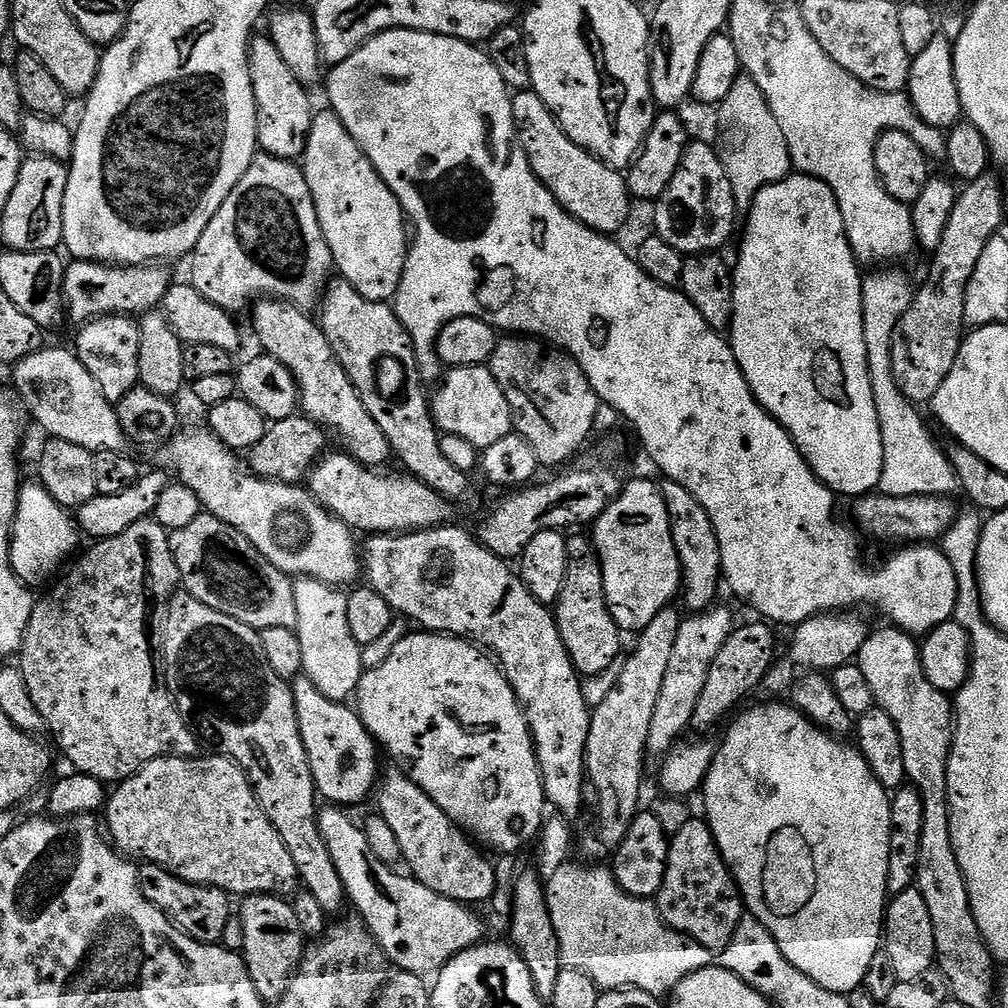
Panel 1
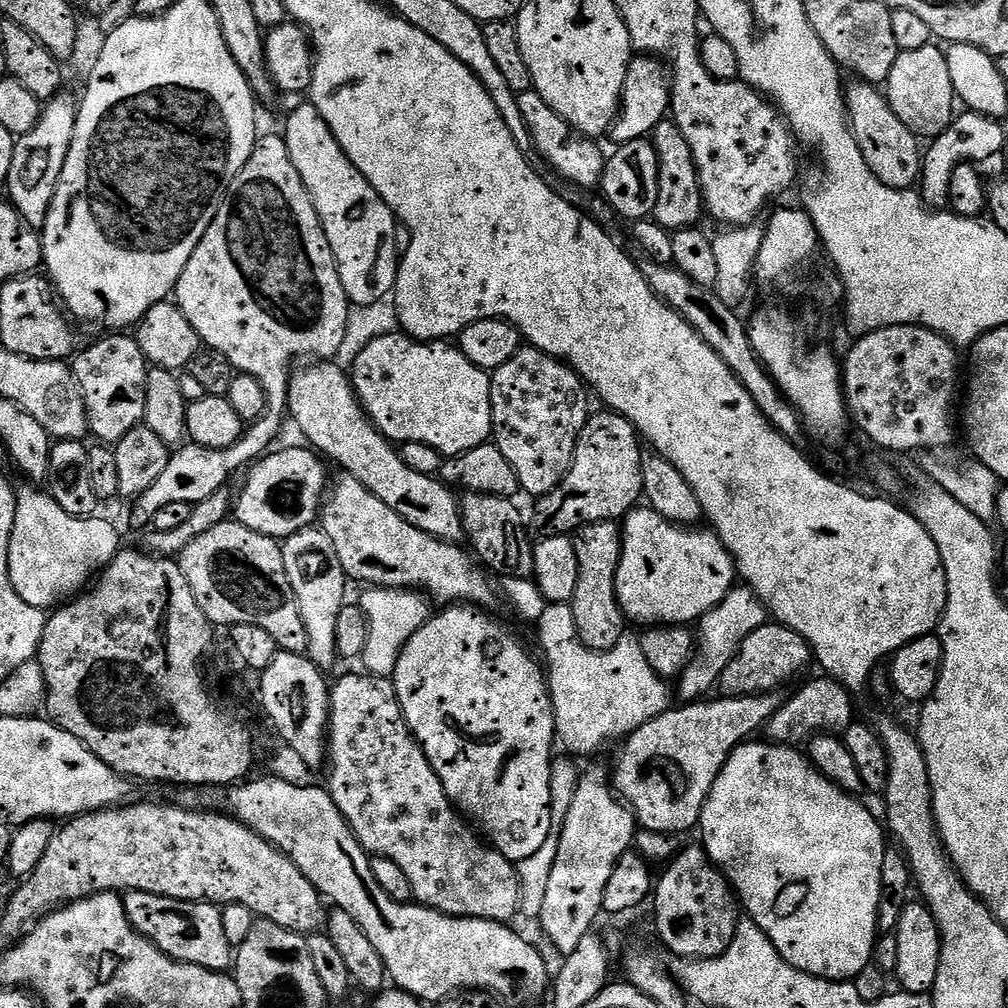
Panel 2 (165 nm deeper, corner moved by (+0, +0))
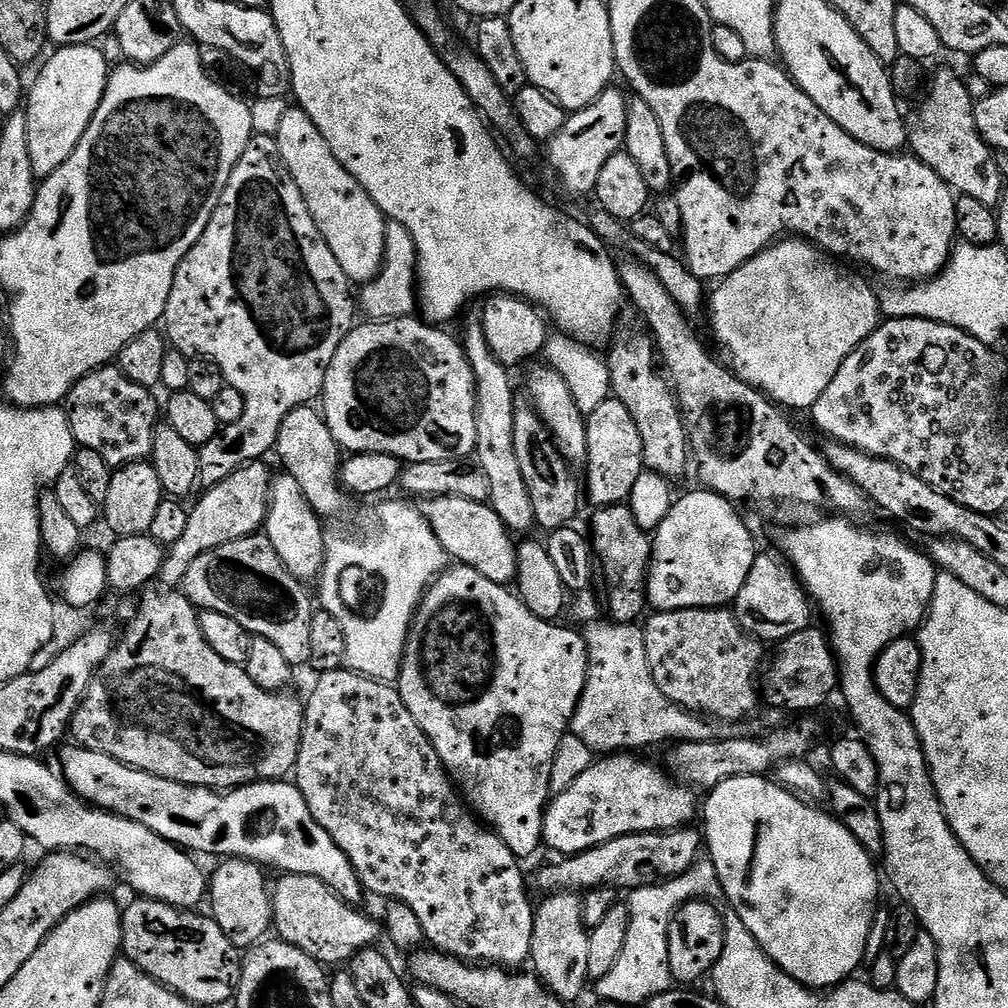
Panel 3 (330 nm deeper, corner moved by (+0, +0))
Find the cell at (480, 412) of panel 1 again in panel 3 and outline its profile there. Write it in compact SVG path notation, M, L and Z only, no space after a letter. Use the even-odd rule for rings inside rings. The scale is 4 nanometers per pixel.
M415 315L399 316L396 320L378 320L375 322L357 323L348 337L338 346L338 354L330 362L326 370L326 382L322 393L322 415L330 426L330 434L340 443L341 449L348 454L373 452L374 454L390 454L405 465L418 462L442 462L443 460L462 460L471 457L476 451L476 383L470 362L466 362L464 345L443 327L433 326Z

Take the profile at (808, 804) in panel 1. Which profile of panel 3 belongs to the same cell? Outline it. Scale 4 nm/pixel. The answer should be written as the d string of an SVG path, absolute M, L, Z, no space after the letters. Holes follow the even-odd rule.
M751 776L750 778L730 778L726 782L722 782L718 787L711 789L707 793L708 801L703 801L702 804L702 820L704 816L704 828L702 827L702 836L706 841L706 852L709 857L711 857L712 862L716 869L718 870L718 878L720 879L720 890L723 899L728 899L728 908L738 914L738 918L742 918L742 922L746 925L746 930L750 930L750 934L758 942L758 946L765 954L772 959L777 966L781 968L786 974L790 974L790 978L794 978L798 983L804 984L807 988L813 990L831 990L838 984L844 983L845 980L855 977L857 975L856 967L861 967L864 964L864 951L866 950L866 940L869 937L870 926L872 925L872 919L876 917L876 909L878 907L878 901L876 899L880 896L880 880L882 884L882 876L878 871L876 873L876 868L874 865L874 858L869 855L867 850L861 846L854 834L850 834L850 830L846 830L846 826L842 826L842 822L837 820L835 816L832 815L831 811L825 810L820 806L813 806L807 800L801 800L799 796L795 796L793 792L786 791L780 784L776 783L775 779L769 778L768 776Z

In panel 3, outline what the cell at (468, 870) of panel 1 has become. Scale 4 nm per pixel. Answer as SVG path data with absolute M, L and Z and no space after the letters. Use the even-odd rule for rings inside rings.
M351 670L338 672L321 672L315 677L316 685L306 699L304 725L302 726L302 742L298 750L294 783L302 798L306 798L306 806L310 806L310 814L314 814L314 822L330 834L330 838L350 858L350 866L358 874L365 893L384 896L385 901L397 900L406 902L410 910L414 910L418 922L422 922L424 939L435 951L444 952L456 960L463 960L477 966L495 966L505 970L516 970L529 963L532 955L532 939L534 938L534 900L528 897L528 884L524 881L524 872L520 869L521 857L516 856L502 842L502 838L491 828L485 826L470 811L469 805L462 799L457 785L453 783L438 758L428 735L421 730L418 722L414 722L414 714L406 710L406 702L402 702L399 691L391 684L380 680L372 680L368 676L359 676Z

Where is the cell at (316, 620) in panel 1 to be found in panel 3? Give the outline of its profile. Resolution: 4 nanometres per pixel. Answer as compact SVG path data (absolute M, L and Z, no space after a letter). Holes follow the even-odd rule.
M280 474L272 481L272 497L268 500L268 516L264 519L263 531L268 541L274 546L278 558L294 574L294 578L301 582L319 581L320 571L324 569L324 538L326 528L323 528L321 517L306 502L306 494L294 482L294 478L287 474Z

